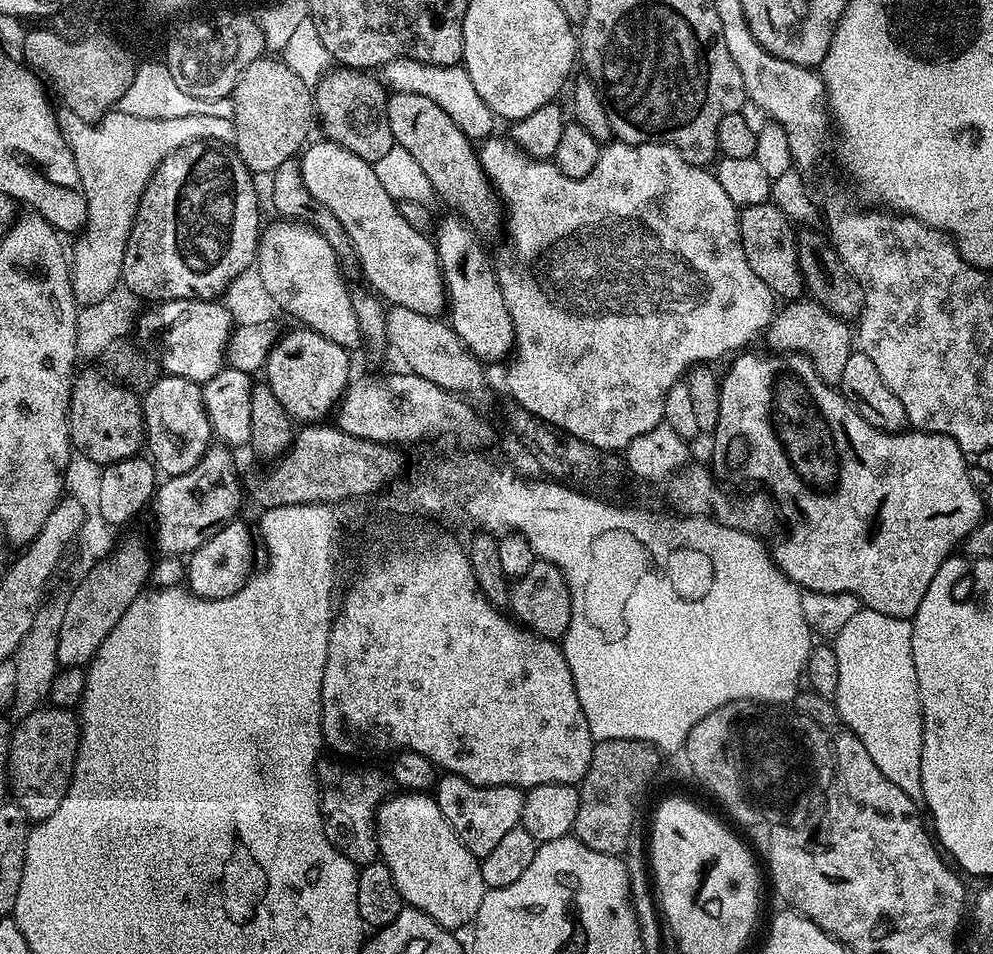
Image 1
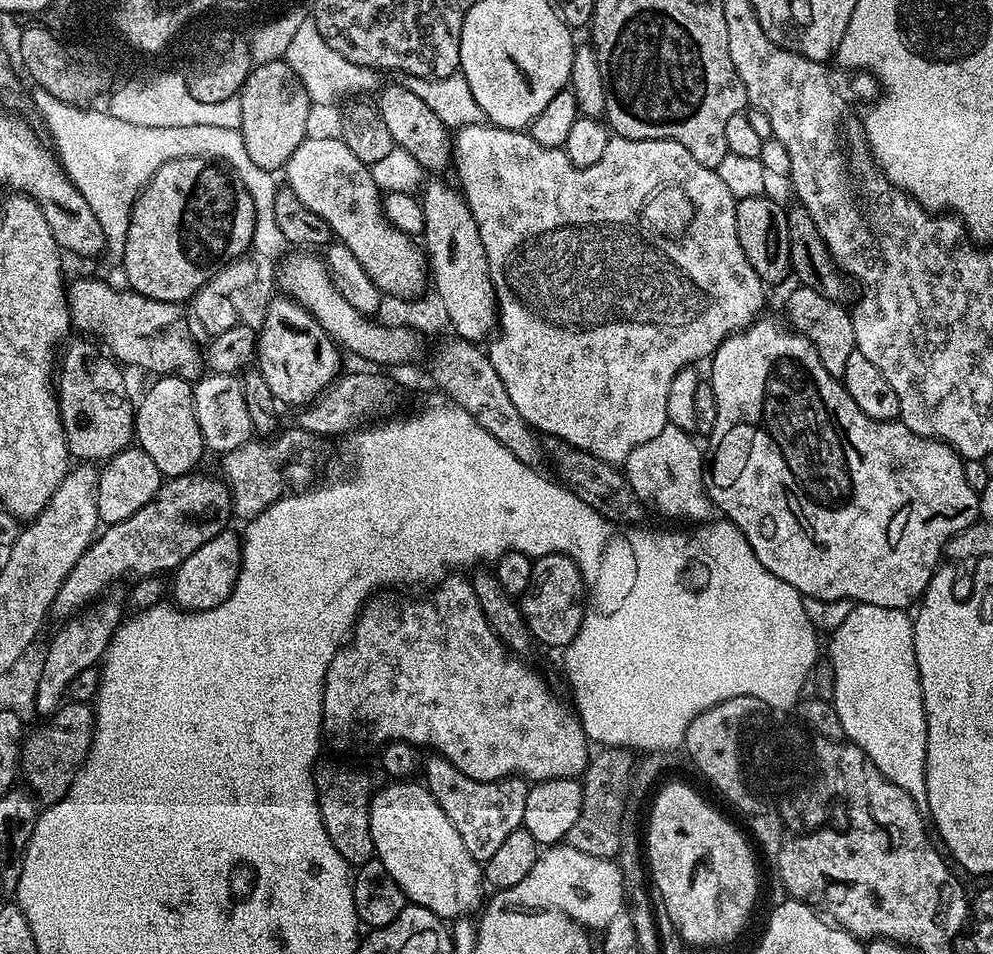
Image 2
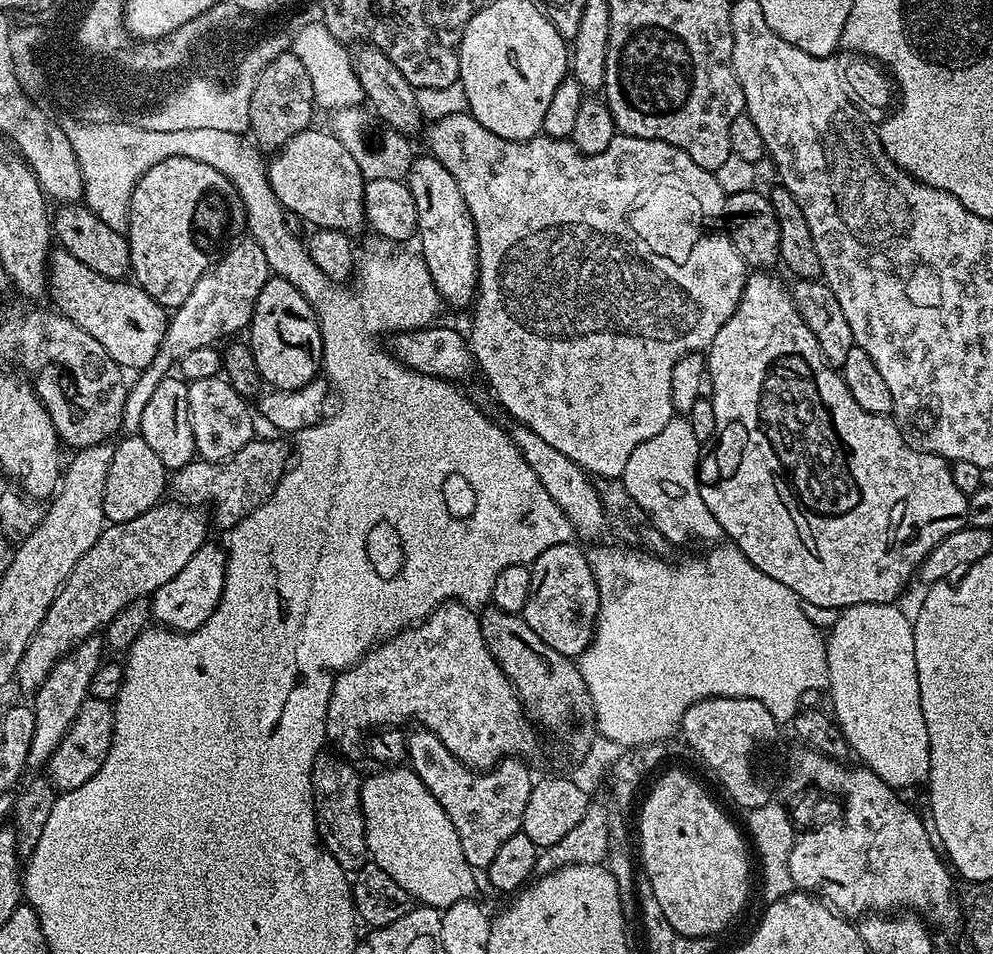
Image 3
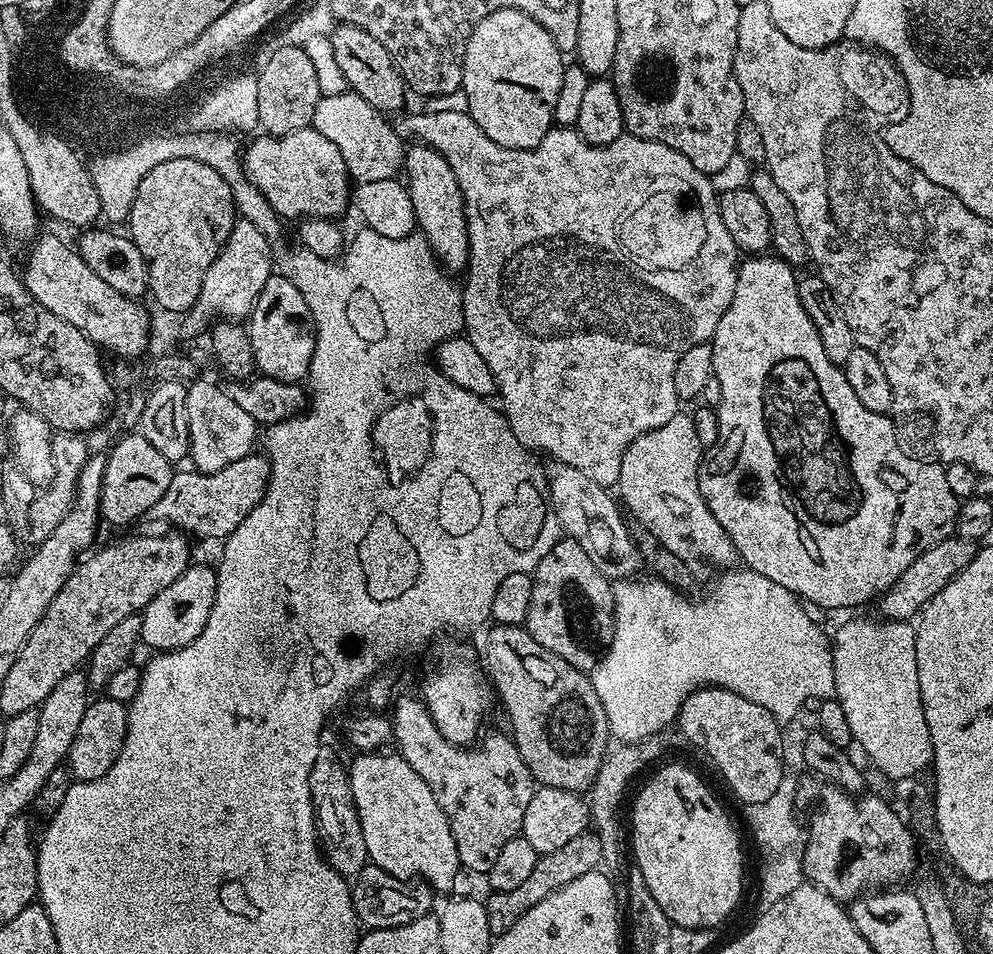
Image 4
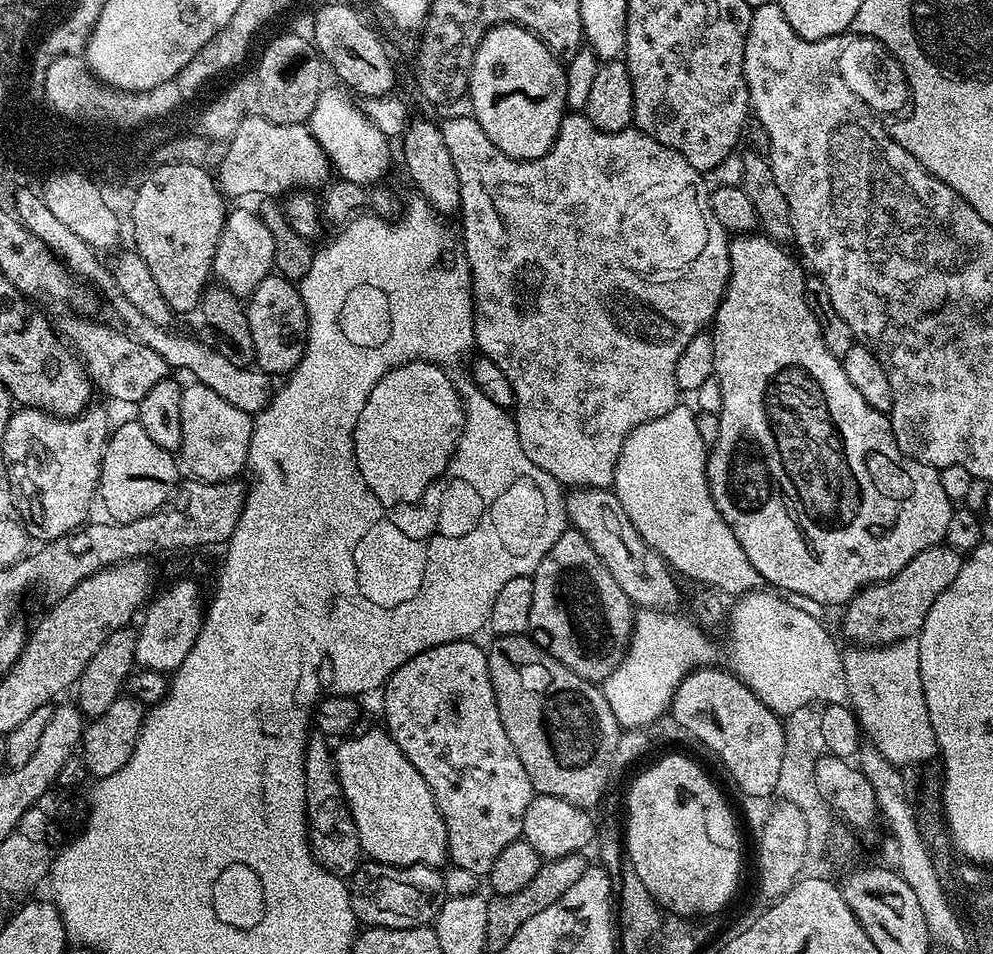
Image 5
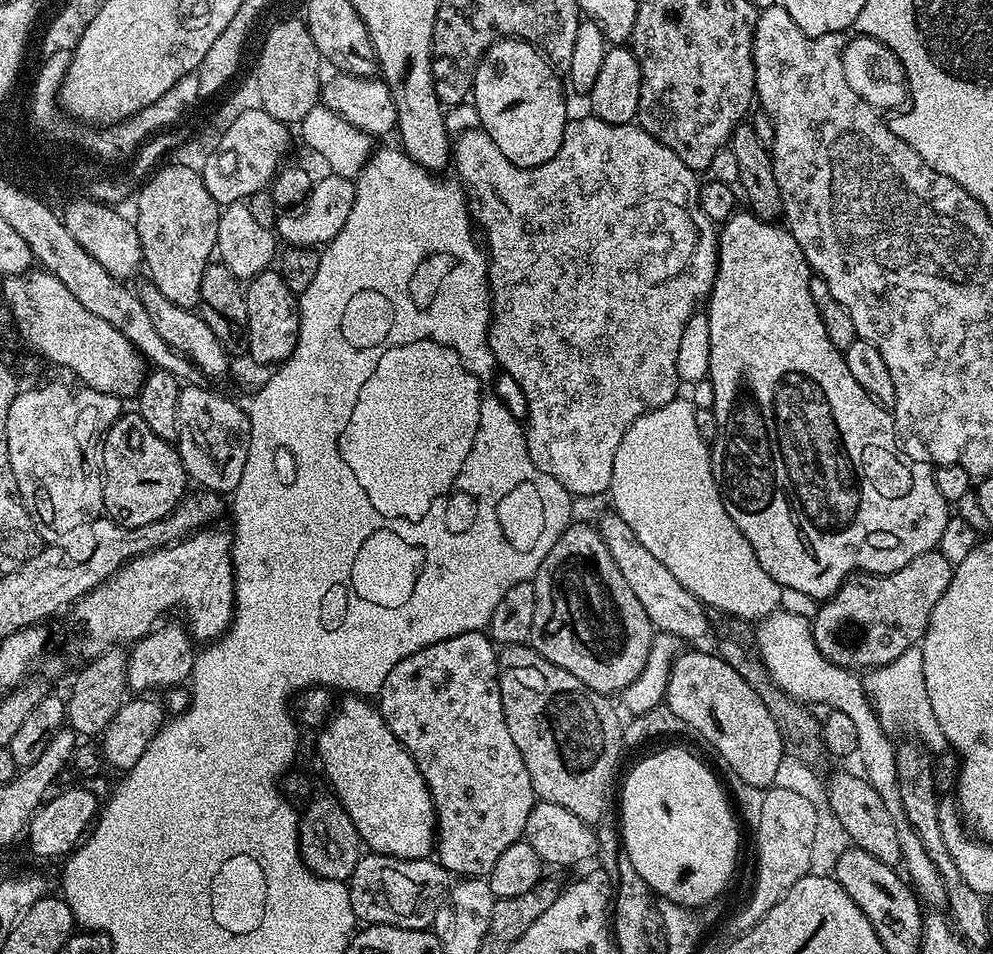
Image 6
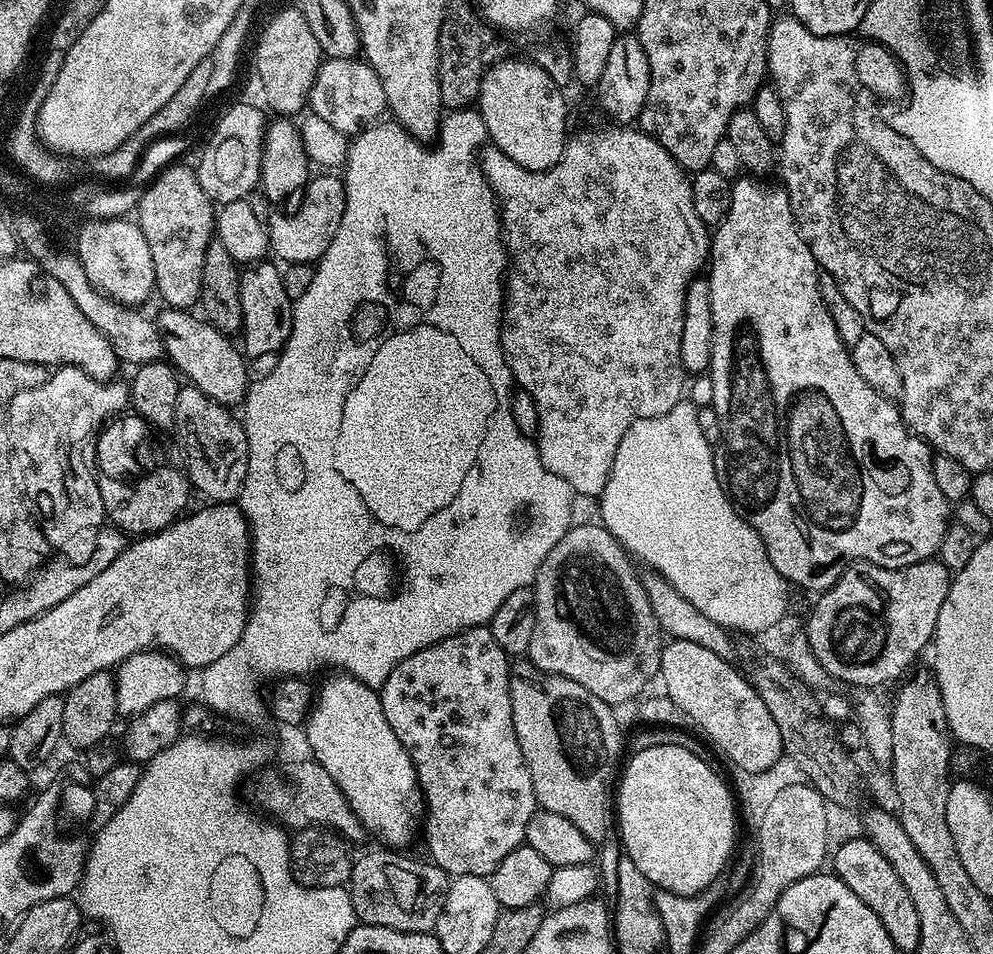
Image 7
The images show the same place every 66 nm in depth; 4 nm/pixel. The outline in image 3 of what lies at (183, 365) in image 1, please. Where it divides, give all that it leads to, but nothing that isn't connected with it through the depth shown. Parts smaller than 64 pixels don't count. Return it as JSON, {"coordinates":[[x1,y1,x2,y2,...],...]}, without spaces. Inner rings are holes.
{"coordinates":[[57,247,50,256,51,296,56,303,55,311,91,334,125,371,139,372,156,356,168,321,166,310,138,284,106,279,74,258,65,248]]}

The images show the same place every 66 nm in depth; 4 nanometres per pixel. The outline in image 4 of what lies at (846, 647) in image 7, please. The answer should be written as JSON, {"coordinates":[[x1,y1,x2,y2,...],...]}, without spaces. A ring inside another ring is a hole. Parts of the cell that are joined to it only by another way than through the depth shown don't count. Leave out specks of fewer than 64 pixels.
{"coordinates":[[955,534,946,537,942,542,930,545,926,551,918,554,918,558,914,558,914,562,910,562,910,566,906,566,906,570,902,570,902,578,898,578,898,582,894,582,894,586,887,588,883,596,879,597,879,615,889,620,911,621,924,605,930,602,930,598,938,594,938,590,942,590,976,557,977,551,977,541]]}

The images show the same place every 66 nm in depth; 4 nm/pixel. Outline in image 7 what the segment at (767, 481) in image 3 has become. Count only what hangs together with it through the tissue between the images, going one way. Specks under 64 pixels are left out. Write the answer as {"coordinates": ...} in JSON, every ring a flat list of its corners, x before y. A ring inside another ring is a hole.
{"coordinates":[[760,178,737,179,732,184,728,212,715,225,710,236,710,263,706,268,706,279,712,315,712,357,708,367,712,381,711,405,716,409,720,423,720,439,714,448,716,477,720,489,728,496,738,515,760,535,766,554,774,564,774,570,778,570,781,581,788,583,789,580,800,588,809,588,812,594,819,594,840,577,841,566,849,562,905,568,920,560,933,559,939,553,944,532,950,523,950,501,944,497,942,490,938,490,938,482,934,482,928,445,905,428,899,407,885,396,870,390,870,386,862,382,862,374,854,370,849,345,838,338,824,300,820,297,821,273,814,254,796,228,788,193,783,187,767,188,764,183]]}

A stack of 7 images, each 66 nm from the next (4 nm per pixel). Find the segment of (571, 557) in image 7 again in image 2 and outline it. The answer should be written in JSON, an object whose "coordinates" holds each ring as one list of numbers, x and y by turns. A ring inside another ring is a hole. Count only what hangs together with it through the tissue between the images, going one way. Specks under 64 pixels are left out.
{"coordinates":[[552,552,549,556,535,557,532,573,530,574,530,586,519,597,520,613,524,615,524,621,528,631,532,634,533,641,545,644,548,648,563,650,568,647,570,641,578,634,578,630,584,627,584,609,586,607,586,593,584,591,584,579,578,570,578,566,569,556,562,556,559,552]]}

